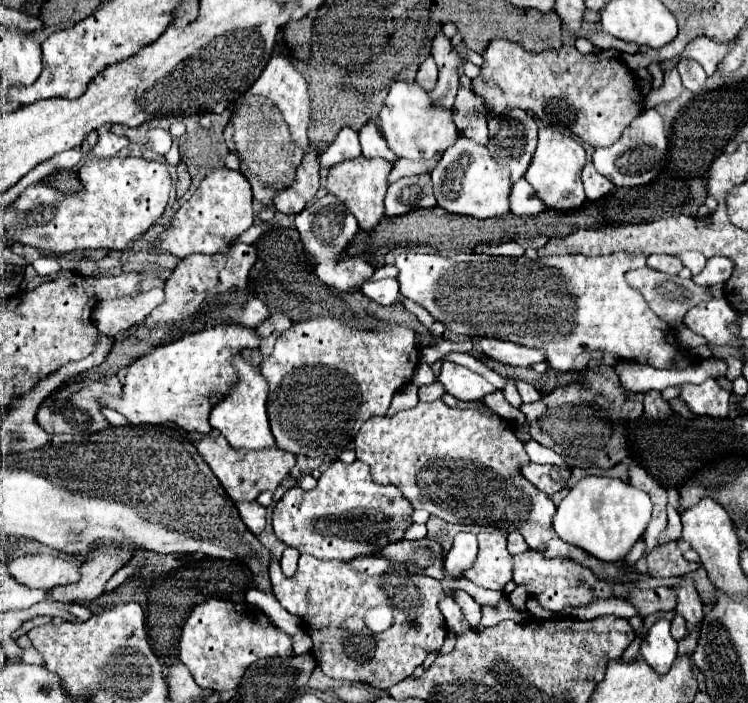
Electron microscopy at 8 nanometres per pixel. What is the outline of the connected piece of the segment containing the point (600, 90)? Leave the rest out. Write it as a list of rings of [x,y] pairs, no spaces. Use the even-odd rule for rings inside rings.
[[[492,38],[486,50],[482,52],[484,64],[480,66],[478,78],[472,80],[472,92],[484,100],[484,112],[488,118],[500,116],[506,108],[520,108],[524,112],[536,114],[544,126],[558,126],[574,132],[590,146],[610,146],[620,140],[622,132],[630,122],[644,110],[644,98],[638,92],[638,80],[632,70],[620,58],[598,58],[598,54],[582,54],[574,46],[560,46],[556,50],[544,50],[540,54],[526,52],[520,44],[514,44],[508,38]],[[552,66],[560,68],[560,76],[552,76]]]

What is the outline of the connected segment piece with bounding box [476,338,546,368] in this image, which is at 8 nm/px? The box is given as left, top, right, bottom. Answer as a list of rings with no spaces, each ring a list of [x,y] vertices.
[[[478,338],[476,342],[478,350],[482,356],[496,360],[506,366],[532,366],[536,362],[544,362],[546,358],[542,352],[532,350],[532,348],[522,348],[518,344],[510,344],[504,340],[494,340],[494,338]]]

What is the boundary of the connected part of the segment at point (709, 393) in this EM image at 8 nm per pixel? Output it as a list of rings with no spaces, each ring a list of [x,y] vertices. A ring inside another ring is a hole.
[[[708,378],[702,384],[680,384],[678,396],[690,412],[700,416],[712,418],[726,418],[728,416],[728,400],[730,394],[718,386],[714,378]]]

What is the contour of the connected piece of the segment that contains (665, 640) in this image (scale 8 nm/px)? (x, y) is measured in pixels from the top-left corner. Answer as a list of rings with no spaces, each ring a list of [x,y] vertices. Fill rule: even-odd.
[[[660,616],[640,646],[640,656],[658,672],[666,674],[678,652],[678,642],[670,636],[670,620]]]

